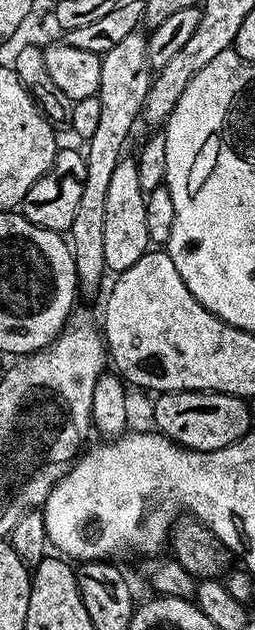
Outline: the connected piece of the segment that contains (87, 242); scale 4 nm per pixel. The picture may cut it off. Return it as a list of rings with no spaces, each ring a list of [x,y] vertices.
[[[139,29],[130,32],[121,42],[114,44],[110,52],[102,55],[102,77],[98,80],[100,93],[98,100],[98,129],[94,136],[86,140],[86,180],[82,184],[82,197],[74,215],[74,224],[70,224],[67,237],[72,247],[72,259],[76,269],[76,280],[81,295],[96,294],[104,282],[108,270],[106,251],[104,251],[104,221],[106,220],[106,191],[110,188],[110,179],[114,168],[118,168],[120,159],[125,157],[124,145],[132,134],[132,125],[141,121],[144,105],[152,87],[154,68],[148,62],[148,34]]]

